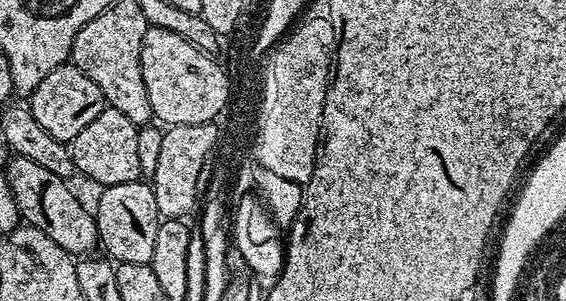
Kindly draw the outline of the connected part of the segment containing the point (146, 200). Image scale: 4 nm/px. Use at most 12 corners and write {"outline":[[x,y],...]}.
{"outline":[[151,183],[110,184],[94,204],[99,247],[151,264],[162,219]]}

